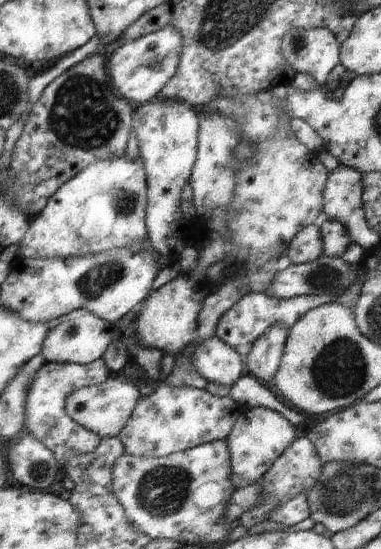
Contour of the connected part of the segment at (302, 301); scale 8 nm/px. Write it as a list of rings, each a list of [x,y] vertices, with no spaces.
[[[355,280],[349,287],[341,290],[341,293],[326,293],[325,295],[302,295],[294,298],[278,298],[263,292],[249,292],[245,294],[223,317],[218,321],[217,329],[214,335],[229,344],[243,359],[247,358],[251,351],[253,342],[273,324],[280,326],[291,327],[304,313],[307,313],[313,308],[325,304],[341,304],[345,307],[352,308],[362,292],[361,281]]]

